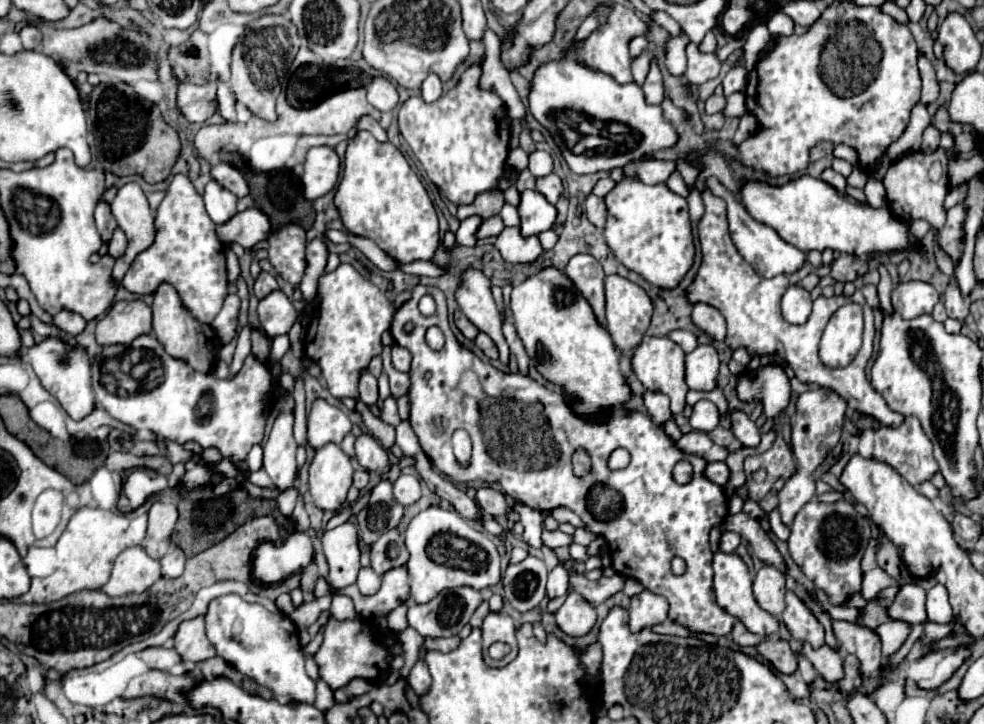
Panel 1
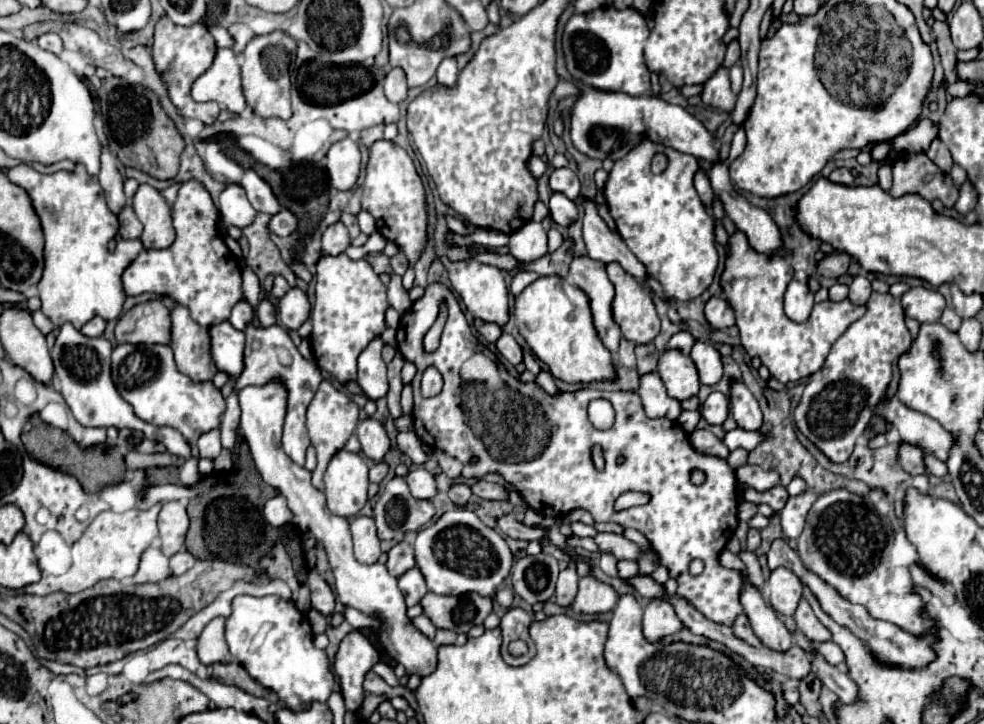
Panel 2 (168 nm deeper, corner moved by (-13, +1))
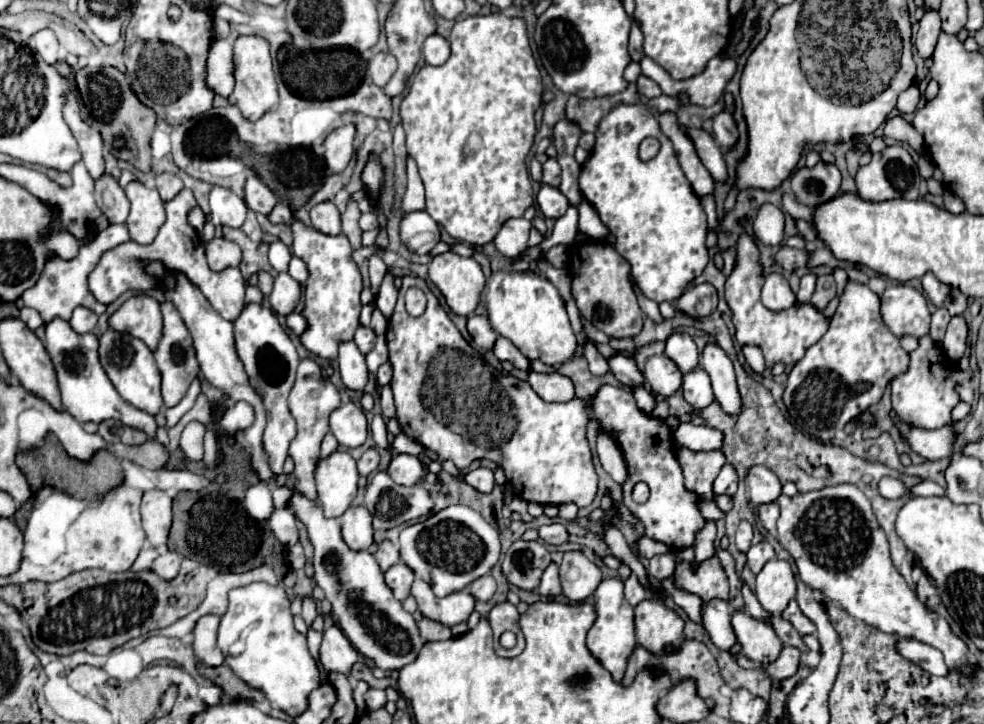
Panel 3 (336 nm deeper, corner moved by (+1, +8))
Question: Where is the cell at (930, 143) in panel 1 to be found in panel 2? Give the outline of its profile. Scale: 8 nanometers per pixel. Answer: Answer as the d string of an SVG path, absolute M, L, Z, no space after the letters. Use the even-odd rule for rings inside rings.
M933 139L933 143L931 143L931 147L929 147L927 155L929 155L929 159L931 159L931 161L935 161L943 171L947 171L947 173L949 173L951 165L953 165L953 157L951 157L949 149L943 145L943 141L941 141L941 139Z

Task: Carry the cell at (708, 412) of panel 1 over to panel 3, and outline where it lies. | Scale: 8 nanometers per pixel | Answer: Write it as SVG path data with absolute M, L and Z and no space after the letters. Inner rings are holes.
M701 368L685 374L683 376L683 394L685 394L685 400L693 408L707 408L715 400L709 374Z

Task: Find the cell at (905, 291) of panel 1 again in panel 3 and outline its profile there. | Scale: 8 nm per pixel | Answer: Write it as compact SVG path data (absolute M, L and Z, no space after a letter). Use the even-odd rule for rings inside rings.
M887 286L887 290L881 294L881 316L885 326L897 338L905 334L923 338L929 334L931 314L927 308L927 300L911 286Z

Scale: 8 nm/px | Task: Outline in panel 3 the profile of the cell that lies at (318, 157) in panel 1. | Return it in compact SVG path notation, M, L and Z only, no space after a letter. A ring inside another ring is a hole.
M345 124L333 130L325 140L325 162L333 172L345 170L353 156L353 140L355 140L355 124Z

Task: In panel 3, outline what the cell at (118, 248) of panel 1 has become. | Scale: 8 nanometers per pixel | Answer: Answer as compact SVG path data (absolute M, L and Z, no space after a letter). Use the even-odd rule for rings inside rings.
M103 174L95 180L95 198L101 212L109 218L111 224L125 222L129 214L129 200L111 174Z

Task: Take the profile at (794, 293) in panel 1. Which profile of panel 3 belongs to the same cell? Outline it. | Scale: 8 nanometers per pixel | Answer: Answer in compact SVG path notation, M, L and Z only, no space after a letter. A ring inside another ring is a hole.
M769 274L765 276L765 284L763 284L763 292L761 292L761 300L767 308L779 312L779 310L787 310L791 308L797 300L795 294L789 288L789 282L783 274Z

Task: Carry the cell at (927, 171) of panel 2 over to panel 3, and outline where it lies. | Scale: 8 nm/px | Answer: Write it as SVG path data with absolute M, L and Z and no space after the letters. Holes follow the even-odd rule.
M887 146L883 152L873 154L871 162L867 166L859 166L855 174L855 186L857 186L857 196L869 202L885 202L893 198L907 198L907 200L917 200L919 198L919 172L909 156L909 152L903 146Z

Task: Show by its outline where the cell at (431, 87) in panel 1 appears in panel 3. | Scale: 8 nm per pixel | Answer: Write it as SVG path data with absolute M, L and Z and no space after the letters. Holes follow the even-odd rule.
M431 34L425 42L423 42L423 54L425 54L425 62L433 64L433 66L441 66L449 54L451 54L451 46L449 40L443 38L441 34Z

